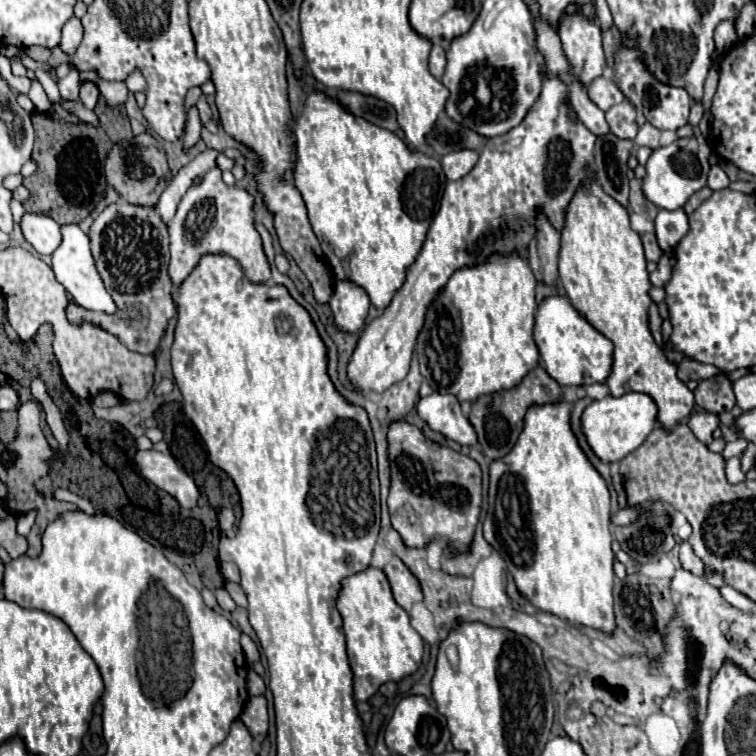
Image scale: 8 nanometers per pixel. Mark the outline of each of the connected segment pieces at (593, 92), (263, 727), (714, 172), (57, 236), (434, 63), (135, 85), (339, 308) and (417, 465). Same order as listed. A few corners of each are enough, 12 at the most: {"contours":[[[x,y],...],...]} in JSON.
{"contours":[[[604,76],[588,88],[600,110],[624,100],[620,88]],[[252,696],[240,714],[252,738],[262,744],[268,734],[264,696]],[[712,166],[708,186],[712,190],[728,188],[730,180],[720,166]],[[28,212],[24,238],[38,254],[54,254],[62,242],[60,224]],[[438,42],[430,50],[430,72],[440,80],[446,52]],[[142,74],[128,76],[130,92],[146,92],[146,80]],[[336,280],[334,326],[352,334],[364,326],[370,300],[356,284]],[[388,428],[394,530],[470,552],[478,462]]]}

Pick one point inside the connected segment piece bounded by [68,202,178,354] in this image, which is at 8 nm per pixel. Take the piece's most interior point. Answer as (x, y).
(130, 242)

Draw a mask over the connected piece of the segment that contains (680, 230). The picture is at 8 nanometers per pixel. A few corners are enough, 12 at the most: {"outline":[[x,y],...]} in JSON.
{"outline":[[660,210],[656,238],[670,254],[688,232],[684,210]]}

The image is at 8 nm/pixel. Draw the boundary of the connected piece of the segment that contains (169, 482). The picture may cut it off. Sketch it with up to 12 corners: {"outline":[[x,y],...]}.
{"outline":[[140,450],[142,476],[168,492],[184,510],[200,490],[186,470],[156,450]]}

